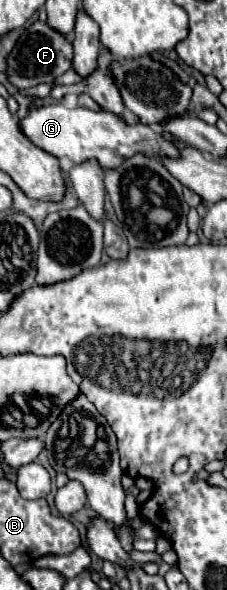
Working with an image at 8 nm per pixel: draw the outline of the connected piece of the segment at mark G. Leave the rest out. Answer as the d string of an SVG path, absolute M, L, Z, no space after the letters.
M62 103L42 105L28 111L28 115L20 121L20 127L34 145L58 159L68 157L76 165L96 159L102 169L116 169L124 163L124 159L136 153L150 157L180 157L178 145L160 135L160 131L154 131L150 125L144 123L128 125L124 119L108 111L92 111L82 107L68 109Z

